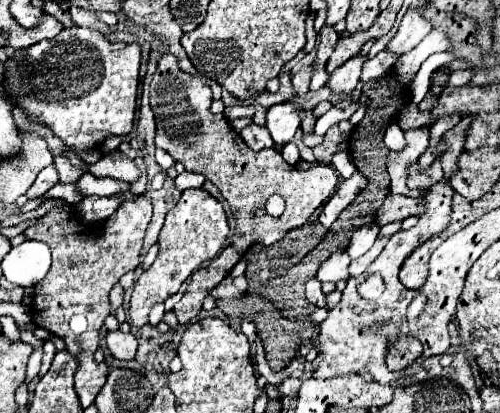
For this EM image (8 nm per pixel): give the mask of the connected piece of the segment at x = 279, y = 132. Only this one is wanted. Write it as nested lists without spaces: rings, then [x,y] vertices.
[[[289,102],[273,104],[267,110],[267,124],[265,126],[271,132],[271,138],[275,144],[287,144],[295,136],[295,130],[301,124],[299,112],[301,112],[301,108],[289,104]]]

